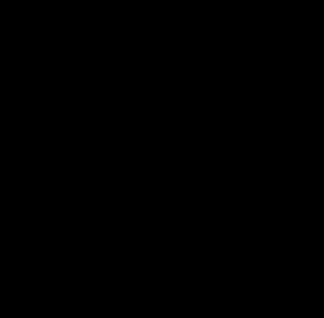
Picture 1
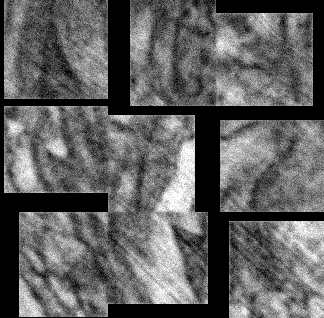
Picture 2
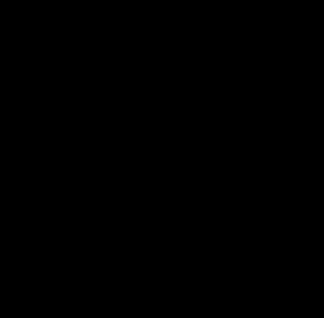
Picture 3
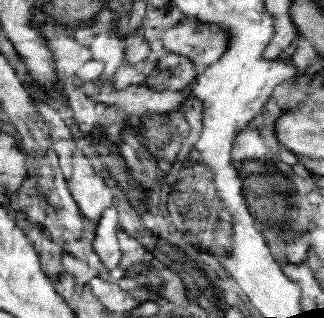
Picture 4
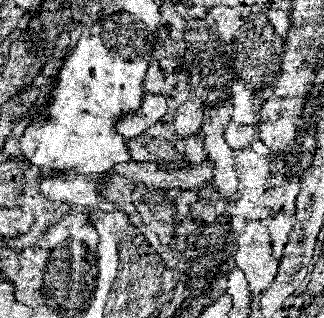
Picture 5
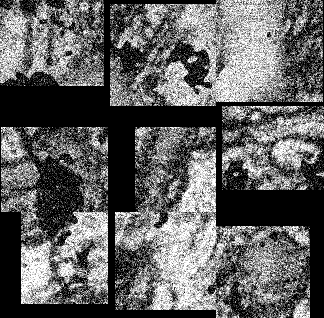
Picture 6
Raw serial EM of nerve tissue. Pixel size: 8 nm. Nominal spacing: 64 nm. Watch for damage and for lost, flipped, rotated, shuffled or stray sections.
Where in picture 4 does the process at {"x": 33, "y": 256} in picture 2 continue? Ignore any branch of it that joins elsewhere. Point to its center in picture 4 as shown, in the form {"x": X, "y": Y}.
{"x": 83, "y": 274}

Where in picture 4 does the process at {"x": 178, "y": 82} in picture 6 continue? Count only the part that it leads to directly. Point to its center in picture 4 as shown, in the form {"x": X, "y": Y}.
{"x": 117, "y": 301}

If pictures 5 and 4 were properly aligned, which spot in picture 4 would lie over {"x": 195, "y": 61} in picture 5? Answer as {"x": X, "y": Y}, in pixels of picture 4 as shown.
{"x": 142, "y": 1}

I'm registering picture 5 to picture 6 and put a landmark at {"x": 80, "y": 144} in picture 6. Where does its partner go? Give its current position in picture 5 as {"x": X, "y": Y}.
{"x": 176, "y": 155}

